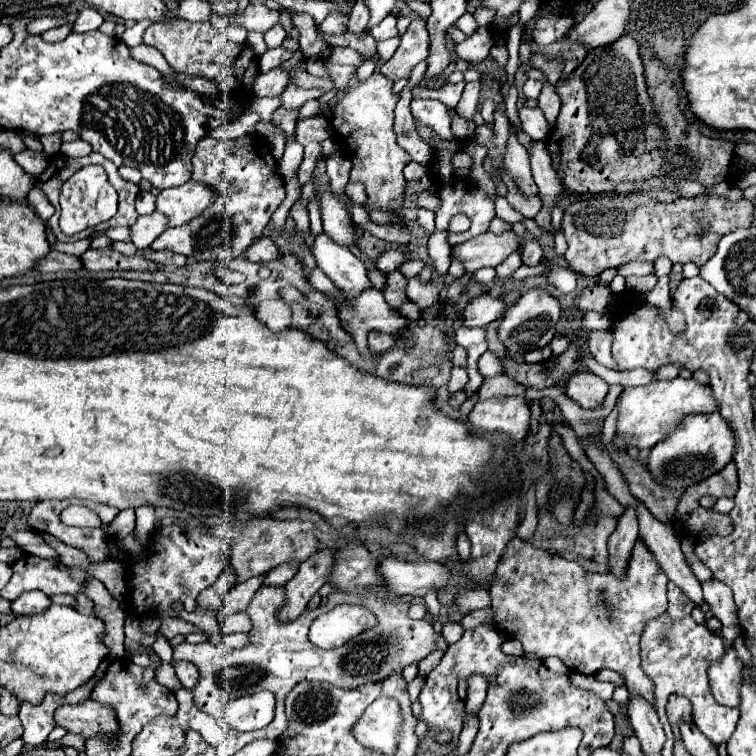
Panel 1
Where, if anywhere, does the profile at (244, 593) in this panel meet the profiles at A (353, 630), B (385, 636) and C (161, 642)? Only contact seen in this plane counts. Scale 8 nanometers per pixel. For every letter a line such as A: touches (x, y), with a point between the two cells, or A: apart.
A: apart
B: touches (252, 597)
C: apart

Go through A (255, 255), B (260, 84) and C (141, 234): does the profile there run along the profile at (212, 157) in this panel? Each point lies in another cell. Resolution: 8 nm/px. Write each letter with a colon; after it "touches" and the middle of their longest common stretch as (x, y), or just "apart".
A: touches (253, 242)
B: apart
C: touches (158, 235)

